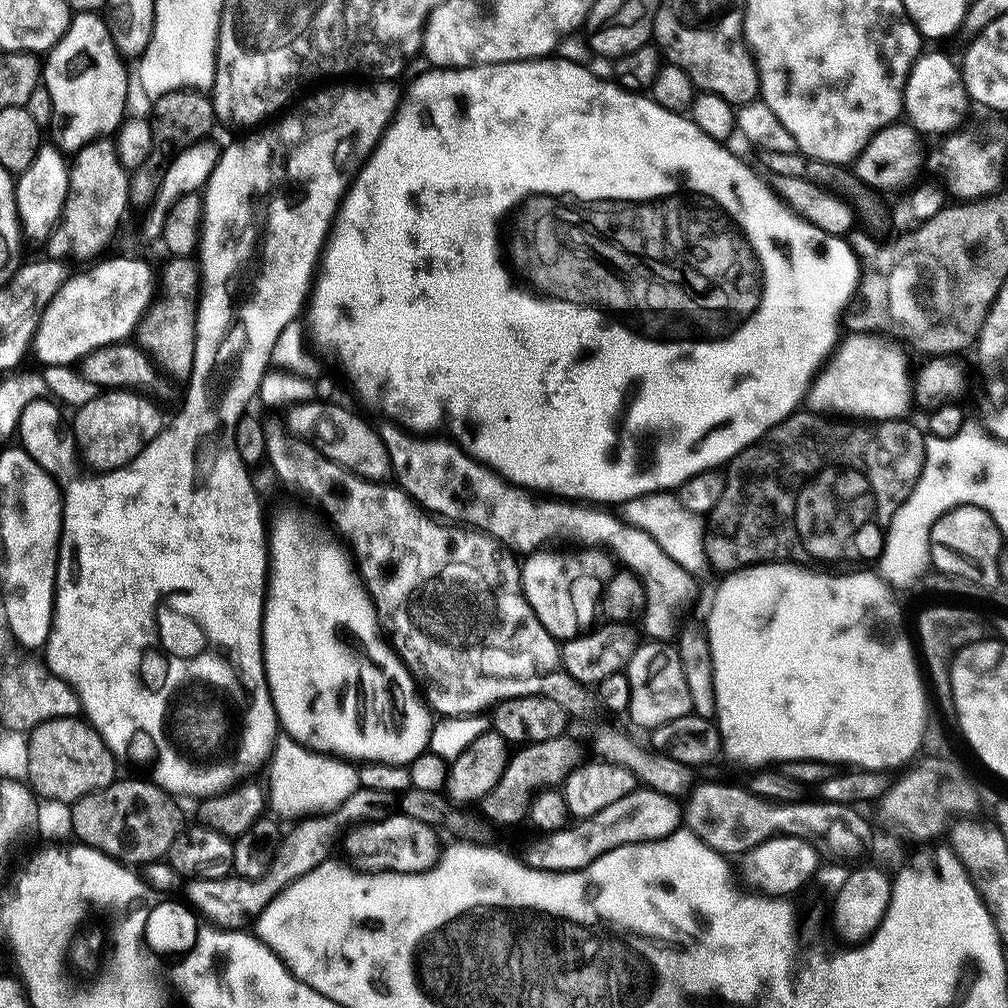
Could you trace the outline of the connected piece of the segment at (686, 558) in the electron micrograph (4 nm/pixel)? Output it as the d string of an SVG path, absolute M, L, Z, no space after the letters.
M671 491L648 492L645 496L625 501L622 506L622 518L630 525L649 533L655 544L661 546L662 550L687 572L700 578L706 570L709 571L710 565L704 550L705 521L701 515L684 508L679 495Z

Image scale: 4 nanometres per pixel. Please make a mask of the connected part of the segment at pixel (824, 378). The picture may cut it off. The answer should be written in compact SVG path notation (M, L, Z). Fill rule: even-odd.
M876 334L845 335L813 379L806 397L807 407L817 414L859 418L864 422L907 417L908 403L911 405L914 400L908 360L898 345L880 339L884 338Z

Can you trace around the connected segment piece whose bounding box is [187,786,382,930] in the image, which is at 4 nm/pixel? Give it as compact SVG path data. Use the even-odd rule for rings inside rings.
M357 787L355 792L348 793L346 802L333 812L325 812L318 816L310 816L300 821L289 833L281 837L279 850L272 860L267 873L258 879L248 880L237 876L227 876L214 880L193 879L187 883L189 903L201 914L207 917L213 925L225 930L238 930L247 921L256 919L260 912L281 892L288 884L292 884L302 874L314 870L329 859L332 847L341 843L349 826L367 824L373 820L381 819L380 812L381 793L374 789Z

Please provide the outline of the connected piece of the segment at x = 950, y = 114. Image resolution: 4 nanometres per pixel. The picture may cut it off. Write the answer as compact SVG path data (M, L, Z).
M925 51L913 62L904 87L903 115L917 133L955 133L968 112L968 104L970 105L970 97L964 89L964 77L957 61L955 64L950 57L943 56L940 52Z

